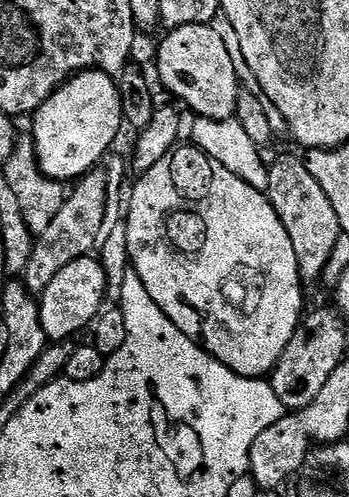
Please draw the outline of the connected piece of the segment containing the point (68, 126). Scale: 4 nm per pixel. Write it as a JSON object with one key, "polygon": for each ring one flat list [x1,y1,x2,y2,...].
{"polygon":[[94,70,75,73,67,83,60,84,55,93,34,112,31,122,29,134,35,139,37,162,45,175,60,182,79,180,100,163,98,160,110,150,111,143,119,136,119,131,125,128,121,94,116,77,109,72]]}

